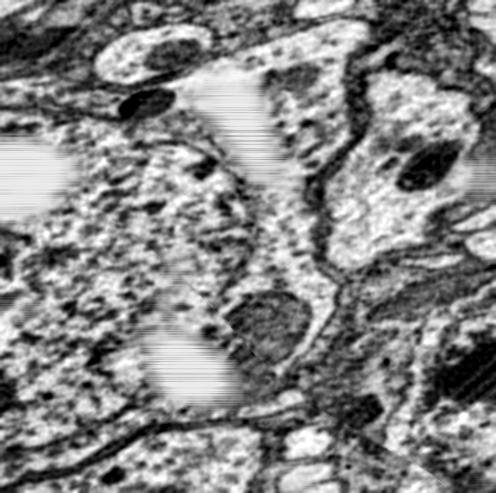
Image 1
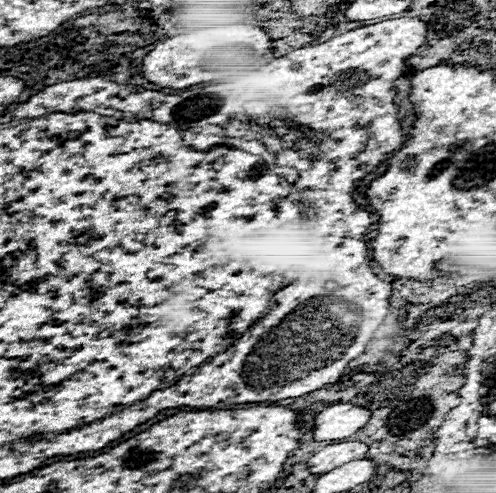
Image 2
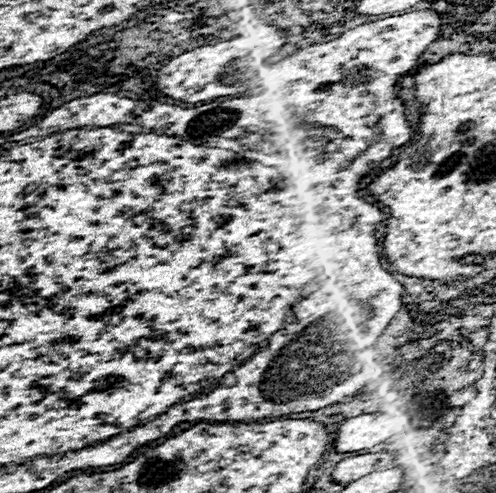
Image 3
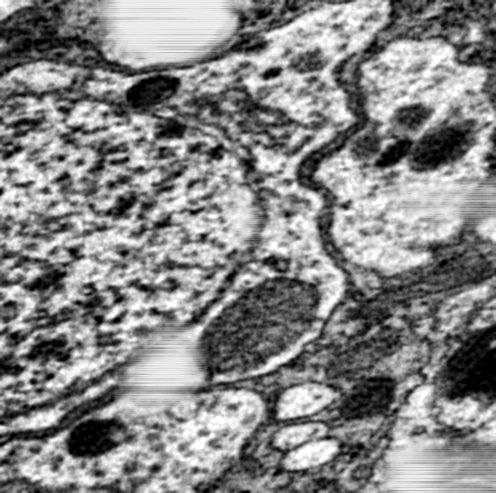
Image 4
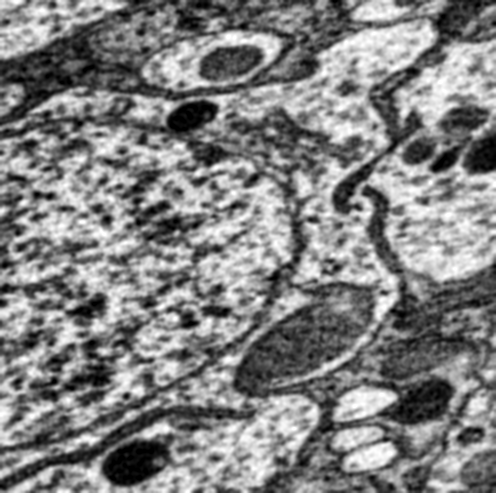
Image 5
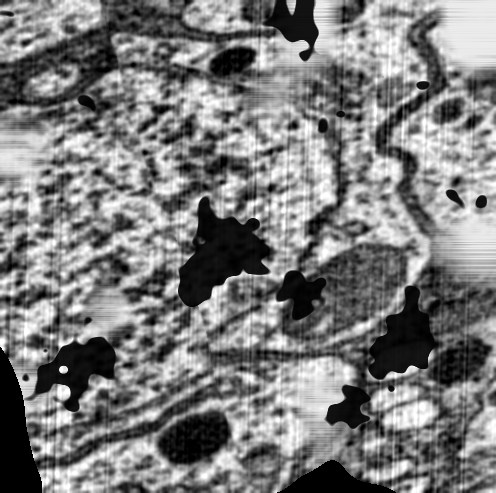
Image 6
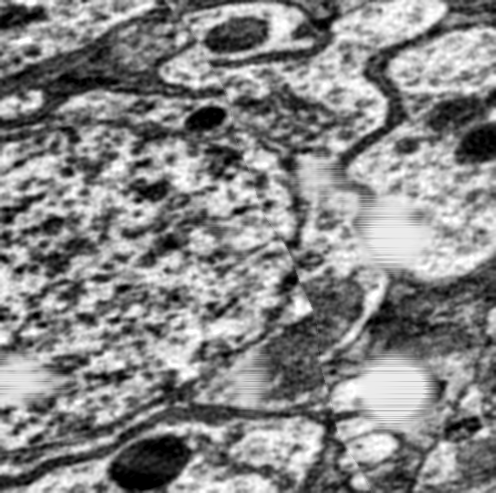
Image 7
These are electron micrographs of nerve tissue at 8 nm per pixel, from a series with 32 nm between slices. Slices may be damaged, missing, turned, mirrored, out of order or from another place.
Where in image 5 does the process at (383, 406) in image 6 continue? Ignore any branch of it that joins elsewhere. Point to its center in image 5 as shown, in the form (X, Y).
(350, 438)

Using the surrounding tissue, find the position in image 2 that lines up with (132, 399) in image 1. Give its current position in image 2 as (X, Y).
(158, 382)

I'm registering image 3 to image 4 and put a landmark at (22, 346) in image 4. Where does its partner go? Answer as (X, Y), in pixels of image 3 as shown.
(85, 379)

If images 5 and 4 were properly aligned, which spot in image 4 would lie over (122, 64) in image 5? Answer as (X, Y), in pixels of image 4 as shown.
(84, 38)

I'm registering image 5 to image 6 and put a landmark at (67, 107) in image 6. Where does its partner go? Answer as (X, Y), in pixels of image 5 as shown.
(14, 127)

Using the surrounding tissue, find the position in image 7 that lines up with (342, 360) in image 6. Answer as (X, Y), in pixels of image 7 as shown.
(308, 421)

